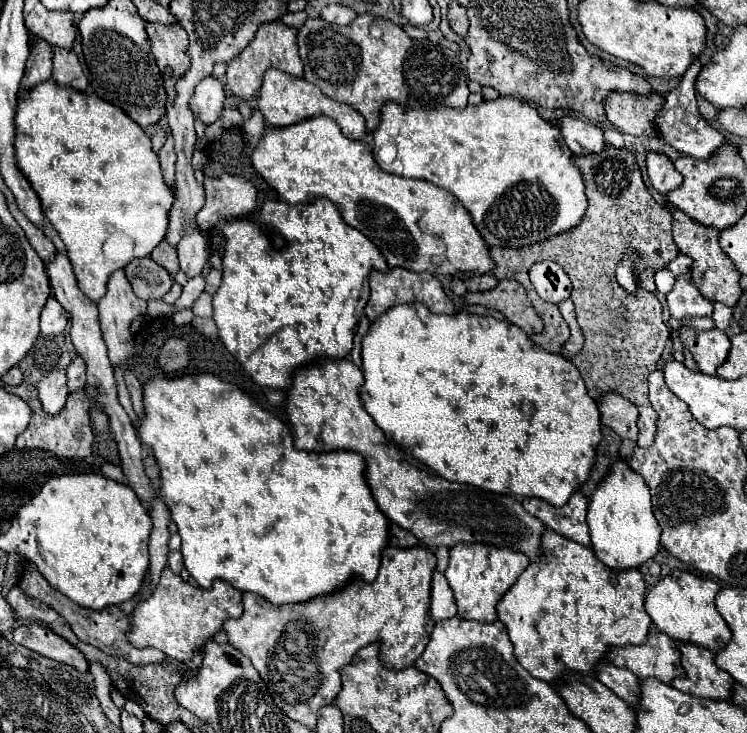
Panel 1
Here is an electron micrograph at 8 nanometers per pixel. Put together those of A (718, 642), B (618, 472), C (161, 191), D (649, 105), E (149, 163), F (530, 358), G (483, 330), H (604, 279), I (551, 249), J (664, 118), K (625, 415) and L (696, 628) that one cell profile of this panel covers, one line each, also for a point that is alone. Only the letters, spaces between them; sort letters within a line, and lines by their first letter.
A L
B
C E
D
F G
H I
J
K

